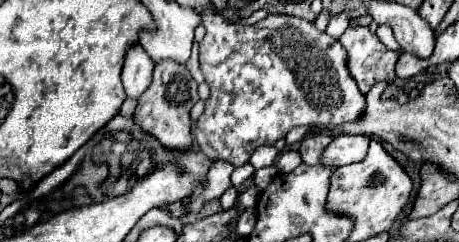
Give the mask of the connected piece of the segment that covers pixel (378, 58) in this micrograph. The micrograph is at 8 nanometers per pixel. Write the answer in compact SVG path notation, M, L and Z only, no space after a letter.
M349 26L339 42L349 54L347 66L363 94L367 94L375 82L395 80L395 52L367 26Z

